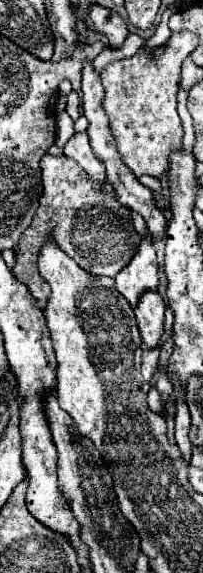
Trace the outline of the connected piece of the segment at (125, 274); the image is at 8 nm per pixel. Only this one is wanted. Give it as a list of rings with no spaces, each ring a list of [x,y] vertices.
[[[142,239],[140,251],[134,255],[132,263],[120,271],[120,275],[114,277],[116,289],[120,295],[132,303],[132,307],[138,305],[140,297],[148,291],[158,291],[160,279],[158,279],[158,261],[156,261],[156,251],[150,241]]]

